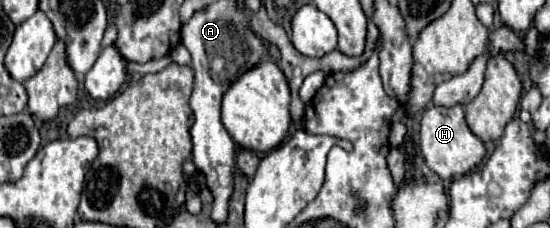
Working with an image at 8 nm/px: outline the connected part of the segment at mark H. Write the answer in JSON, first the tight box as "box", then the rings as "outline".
{"box":[419,106,487,180],"outline":[[[429,106],[423,116],[421,116],[421,140],[419,140],[419,150],[421,156],[425,158],[427,166],[443,180],[451,180],[455,176],[469,174],[479,166],[479,162],[485,158],[487,148],[485,144],[469,130],[463,108],[451,106],[451,108],[439,108],[439,106]]]}

